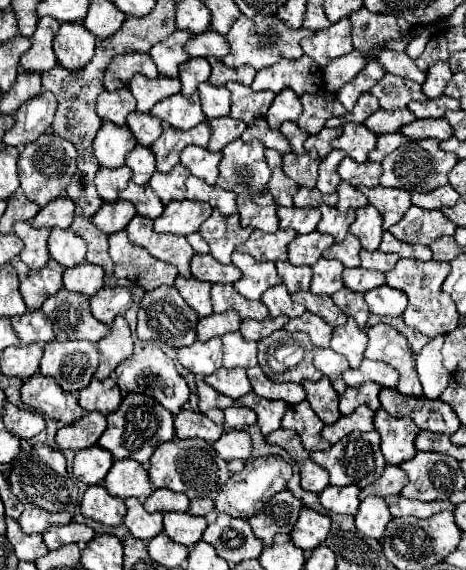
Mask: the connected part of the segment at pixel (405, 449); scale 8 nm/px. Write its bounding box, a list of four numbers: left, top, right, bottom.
[374,408,418,466]

